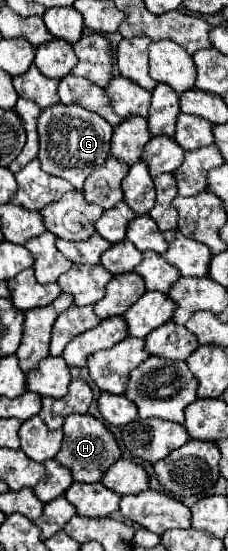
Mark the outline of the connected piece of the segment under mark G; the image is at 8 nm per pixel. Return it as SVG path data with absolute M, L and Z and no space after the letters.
M55 104L41 110L37 132L39 132L37 158L41 162L41 168L47 174L69 180L75 186L75 190L83 190L83 182L87 180L91 170L103 164L109 156L113 126L105 118L99 118L99 114L89 112L77 104L71 104L71 106Z

